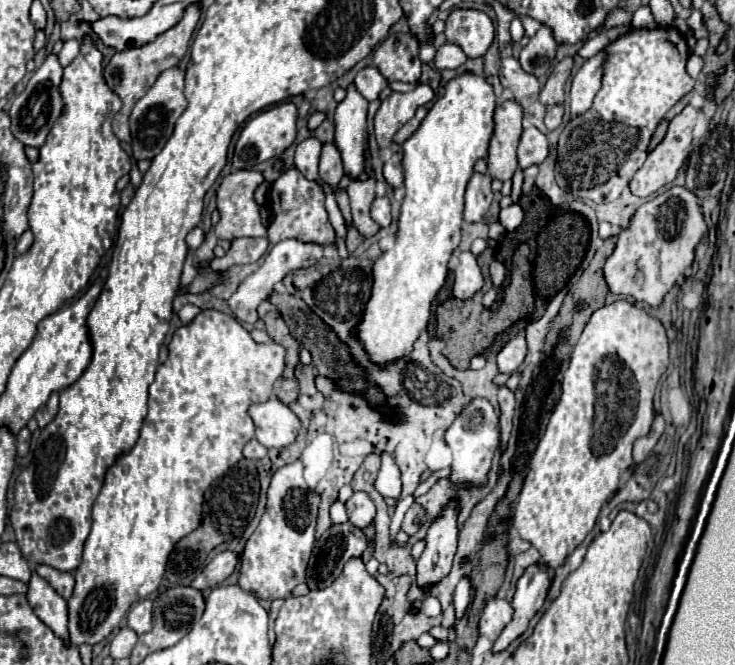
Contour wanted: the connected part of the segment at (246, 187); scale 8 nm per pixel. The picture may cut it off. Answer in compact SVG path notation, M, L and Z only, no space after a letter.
M234 170L222 180L218 188L220 222L214 226L214 234L220 240L236 240L242 236L266 236L266 228L260 220L258 204L254 202L254 190L262 180L264 176L260 172L250 172L250 170Z

